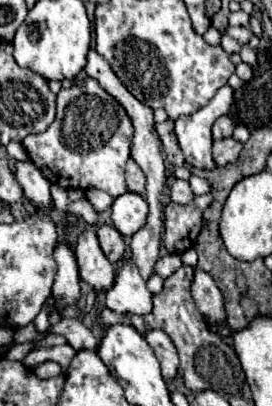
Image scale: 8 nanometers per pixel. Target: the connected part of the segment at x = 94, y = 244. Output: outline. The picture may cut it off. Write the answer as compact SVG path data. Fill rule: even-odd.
M84 230L76 240L76 262L78 274L84 282L88 282L96 292L104 292L114 282L114 268L108 258L102 254L94 230Z

